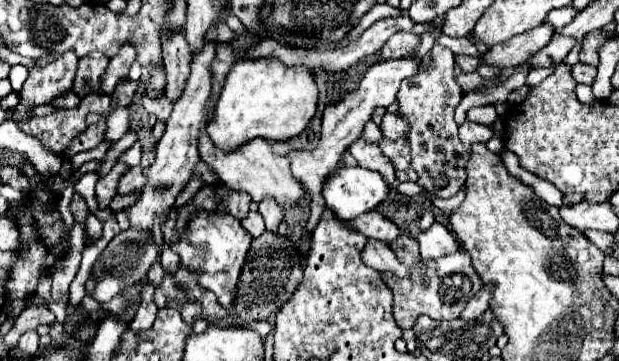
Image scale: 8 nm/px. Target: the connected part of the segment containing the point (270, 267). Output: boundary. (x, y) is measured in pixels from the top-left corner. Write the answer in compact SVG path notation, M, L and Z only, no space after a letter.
M264 231L260 237L254 237L250 243L250 249L246 253L246 261L240 273L240 281L236 287L236 301L232 309L224 309L218 301L216 295L202 285L198 285L198 273L180 267L176 271L176 285L184 291L188 301L200 301L202 305L202 317L206 319L208 325L214 327L238 327L242 323L250 321L266 321L272 313L278 313L282 305L292 297L296 291L296 285L302 281L302 259L300 253L296 251L294 243L274 231Z

